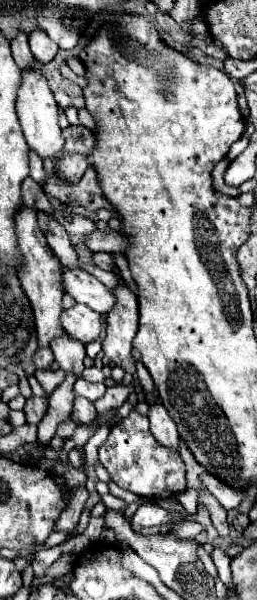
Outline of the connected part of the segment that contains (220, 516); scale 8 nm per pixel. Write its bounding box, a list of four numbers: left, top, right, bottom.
[199,491,229,537]

